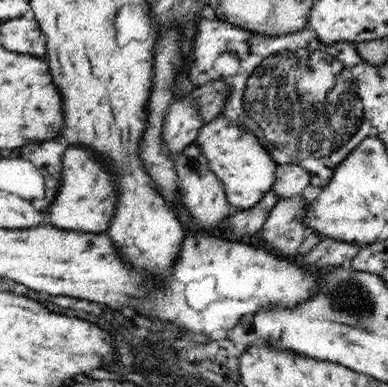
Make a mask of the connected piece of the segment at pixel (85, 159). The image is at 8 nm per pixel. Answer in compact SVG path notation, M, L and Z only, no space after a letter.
M70 145L63 154L61 175L56 200L48 210L47 224L68 231L106 233L116 214L116 181L110 169L84 147Z

